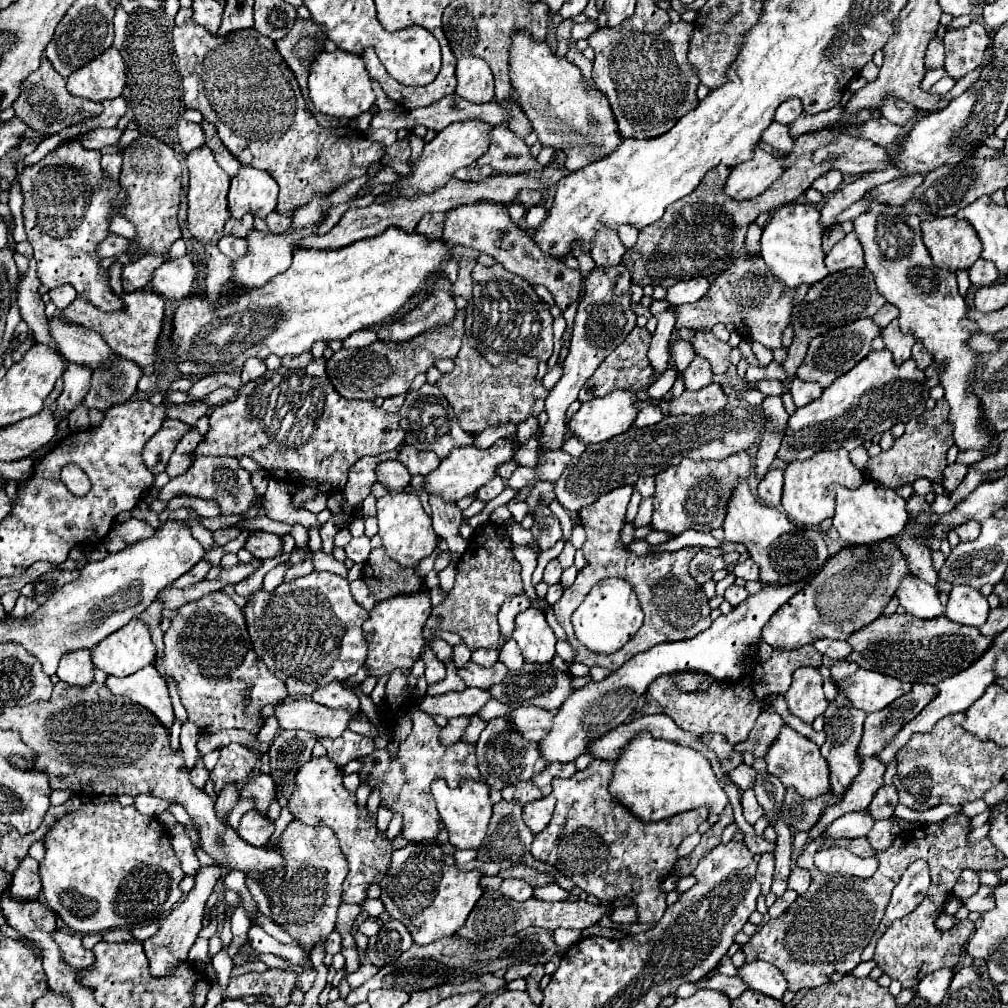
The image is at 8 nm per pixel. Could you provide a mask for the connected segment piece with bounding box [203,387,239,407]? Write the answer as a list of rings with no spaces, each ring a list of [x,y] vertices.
[[[223,387],[223,389],[215,389],[211,395],[207,395],[203,401],[207,403],[207,405],[213,405],[213,407],[217,407],[217,405],[221,405],[221,403],[227,403],[227,401],[233,401],[233,397],[237,397],[239,395],[239,389],[227,389],[227,387]]]

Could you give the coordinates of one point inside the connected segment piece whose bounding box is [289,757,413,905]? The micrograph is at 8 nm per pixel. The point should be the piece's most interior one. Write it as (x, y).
(319, 797)

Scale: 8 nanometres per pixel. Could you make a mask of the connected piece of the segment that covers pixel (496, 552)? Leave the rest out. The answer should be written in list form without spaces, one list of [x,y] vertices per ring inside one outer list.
[[[485,523],[477,527],[481,531],[473,531],[469,539],[467,551],[461,555],[457,563],[457,577],[453,591],[445,597],[445,601],[431,611],[431,617],[425,623],[423,635],[425,639],[433,637],[435,629],[453,631],[463,637],[465,645],[475,649],[495,649],[497,641],[501,637],[499,625],[497,625],[497,613],[503,601],[511,595],[523,593],[523,581],[521,581],[521,565],[515,559],[515,545],[507,533],[503,533],[503,525]]]

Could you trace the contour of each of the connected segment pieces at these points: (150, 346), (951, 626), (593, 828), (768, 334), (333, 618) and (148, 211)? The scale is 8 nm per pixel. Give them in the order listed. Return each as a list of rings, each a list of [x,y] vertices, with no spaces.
[[[114,262],[109,268],[109,283],[112,291],[125,301],[125,310],[113,311],[113,313],[105,313],[93,305],[89,305],[83,299],[75,299],[67,309],[63,309],[63,317],[69,323],[81,325],[85,329],[95,329],[97,333],[103,335],[103,339],[107,341],[107,345],[125,359],[135,361],[137,365],[155,365],[159,359],[155,355],[155,345],[157,345],[157,337],[161,333],[161,325],[163,325],[163,309],[165,309],[165,301],[149,287],[137,289],[135,293],[127,293],[121,283],[121,273],[124,265]]]
[[[895,613],[891,617],[879,617],[861,631],[855,631],[847,643],[853,647],[847,661],[855,661],[861,669],[891,675],[905,683],[937,685],[941,679],[973,665],[993,645],[993,637],[985,637],[977,627],[955,623],[945,615],[923,621],[907,613]]]
[[[595,759],[585,771],[577,771],[569,779],[553,781],[553,795],[557,797],[553,819],[541,833],[535,835],[529,853],[537,861],[553,865],[563,877],[571,879],[575,883],[575,887],[579,887],[581,891],[585,891],[589,895],[595,895],[603,905],[611,905],[615,899],[629,897],[629,899],[633,899],[633,905],[637,907],[639,923],[653,923],[653,921],[657,923],[667,909],[665,891],[661,889],[661,883],[671,875],[671,871],[679,859],[677,847],[681,845],[681,841],[687,835],[697,831],[697,827],[707,819],[709,809],[699,807],[699,809],[675,815],[667,821],[641,823],[609,795],[607,787],[609,787],[609,779],[611,779],[611,769],[613,769],[613,761]]]
[[[741,255],[711,281],[711,289],[695,303],[675,307],[677,327],[711,329],[715,323],[733,323],[745,341],[757,341],[769,349],[781,347],[781,333],[789,325],[795,289],[779,285],[765,261],[757,255]]]
[[[313,571],[311,575],[299,577],[295,581],[285,581],[273,593],[259,589],[253,593],[253,597],[247,597],[243,613],[253,651],[267,665],[267,669],[287,685],[289,697],[307,697],[317,687],[323,687],[331,681],[345,681],[359,667],[363,667],[363,661],[367,659],[367,643],[361,631],[361,625],[367,619],[367,611],[351,597],[349,581],[329,571]]]
[[[151,135],[135,139],[123,151],[123,173],[119,177],[119,183],[129,193],[127,207],[123,209],[123,213],[139,233],[133,243],[147,247],[149,253],[165,255],[171,243],[181,237],[177,217],[181,203],[181,163],[175,151]]]

